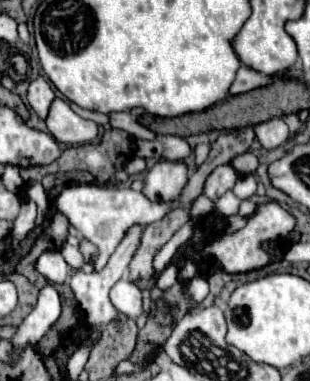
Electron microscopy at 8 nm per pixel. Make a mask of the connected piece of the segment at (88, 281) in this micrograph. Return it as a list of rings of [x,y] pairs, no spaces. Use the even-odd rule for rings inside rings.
[[[132,227],[128,233],[126,233],[126,239],[122,239],[122,243],[116,247],[116,251],[112,253],[110,261],[106,263],[106,267],[102,271],[90,271],[90,273],[84,273],[84,271],[78,271],[72,279],[70,279],[70,287],[84,311],[84,317],[90,325],[100,325],[100,327],[106,327],[108,323],[112,321],[118,321],[120,319],[120,313],[118,309],[110,303],[110,289],[114,287],[114,283],[118,283],[124,273],[126,273],[126,265],[130,263],[134,251],[138,249],[138,243],[140,243],[140,233],[142,233],[142,227]]]

